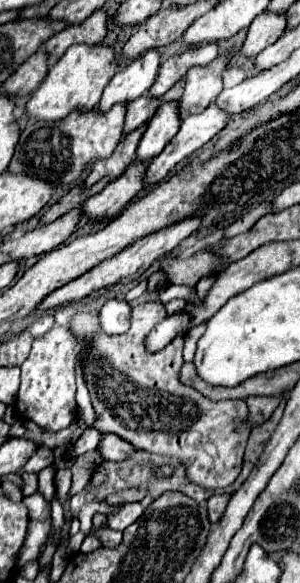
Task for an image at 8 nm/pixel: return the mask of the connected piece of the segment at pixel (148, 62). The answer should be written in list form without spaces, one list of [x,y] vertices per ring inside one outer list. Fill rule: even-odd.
[[[148,50],[148,52],[140,54],[138,58],[126,62],[122,66],[122,70],[116,72],[112,82],[104,88],[98,110],[106,112],[106,110],[110,110],[110,106],[114,106],[118,102],[132,102],[138,96],[146,94],[150,90],[150,86],[154,84],[158,68],[162,64],[160,56],[162,54],[158,50]]]

